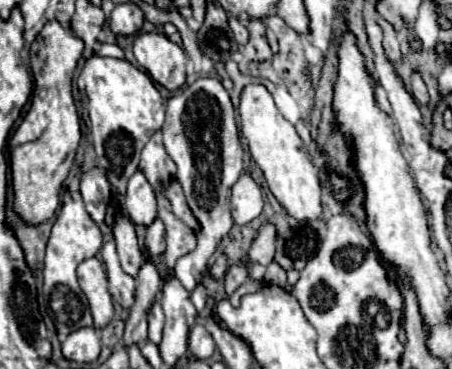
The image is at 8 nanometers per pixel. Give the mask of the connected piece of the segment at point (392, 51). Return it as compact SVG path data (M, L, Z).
M382 16L378 18L378 24L384 30L384 52L392 62L402 62L402 52L400 52L400 42L396 38L396 30L392 28L390 22L386 22Z

